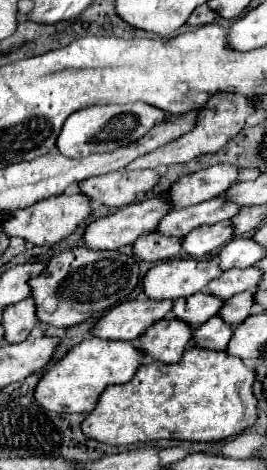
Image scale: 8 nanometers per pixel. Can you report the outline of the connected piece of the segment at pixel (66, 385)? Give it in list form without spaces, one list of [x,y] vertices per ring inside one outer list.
[[[88,338],[48,368],[48,372],[36,386],[36,400],[46,410],[54,412],[92,412],[96,408],[98,396],[106,386],[126,384],[132,380],[142,364],[142,358],[144,352],[136,346],[136,342]]]

